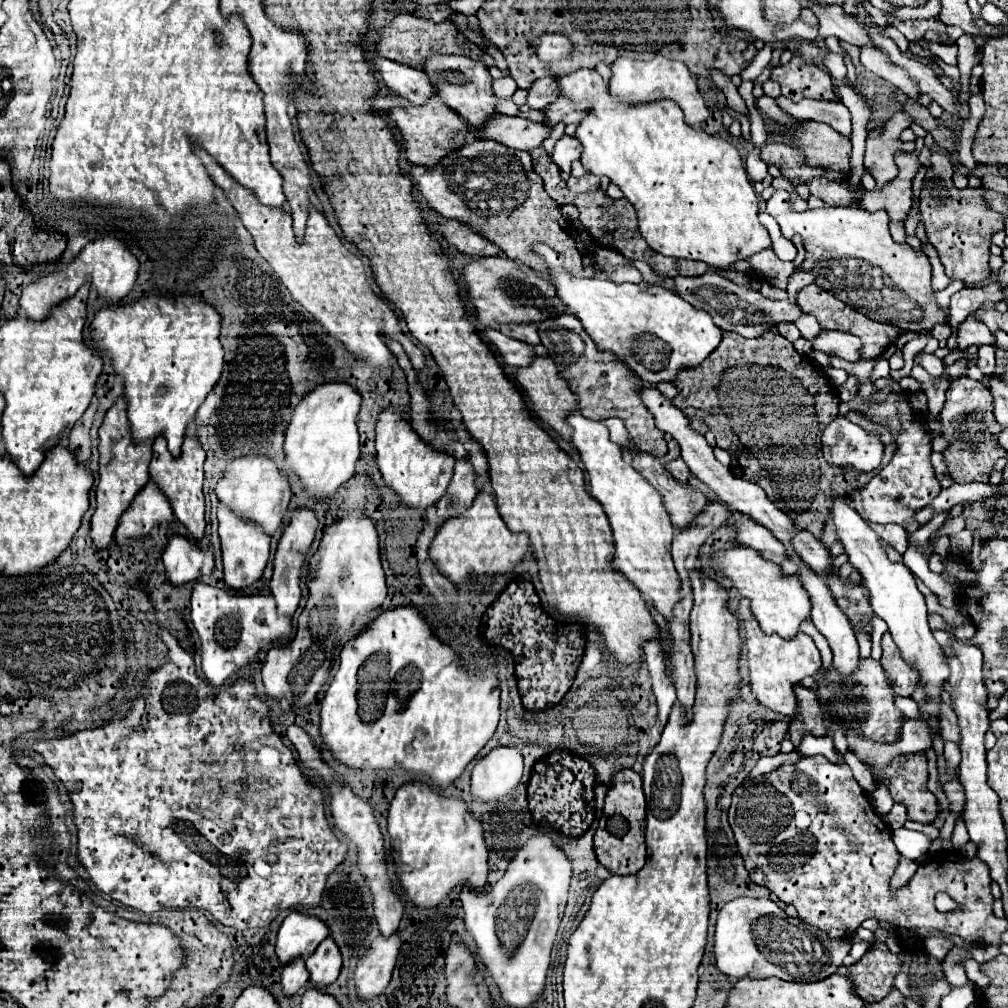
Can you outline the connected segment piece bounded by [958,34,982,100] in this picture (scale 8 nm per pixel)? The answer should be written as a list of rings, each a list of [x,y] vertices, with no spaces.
[[[964,34],[958,40],[958,48],[960,48],[960,52],[958,52],[958,68],[960,68],[960,82],[962,82],[960,98],[968,100],[970,96],[966,92],[966,84],[968,84],[968,78],[970,78],[970,70],[982,62],[982,48],[968,34]]]

